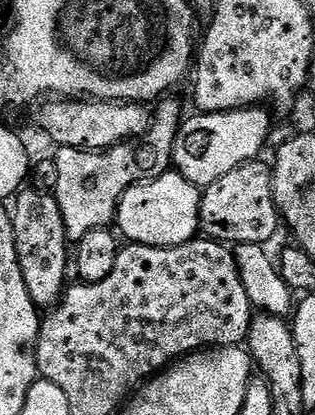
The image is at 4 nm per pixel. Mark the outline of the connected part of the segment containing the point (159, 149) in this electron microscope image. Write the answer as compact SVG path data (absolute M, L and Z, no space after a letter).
M165 98L156 105L151 123L135 143L126 142L105 148L102 152L88 152L86 148L58 147L55 163L57 183L55 195L59 210L63 210L63 226L69 241L87 238L91 230L109 228L117 219L117 207L123 194L132 184L156 180L164 172L170 171L173 163L173 147L177 141L177 131L181 129L183 115L177 100Z

